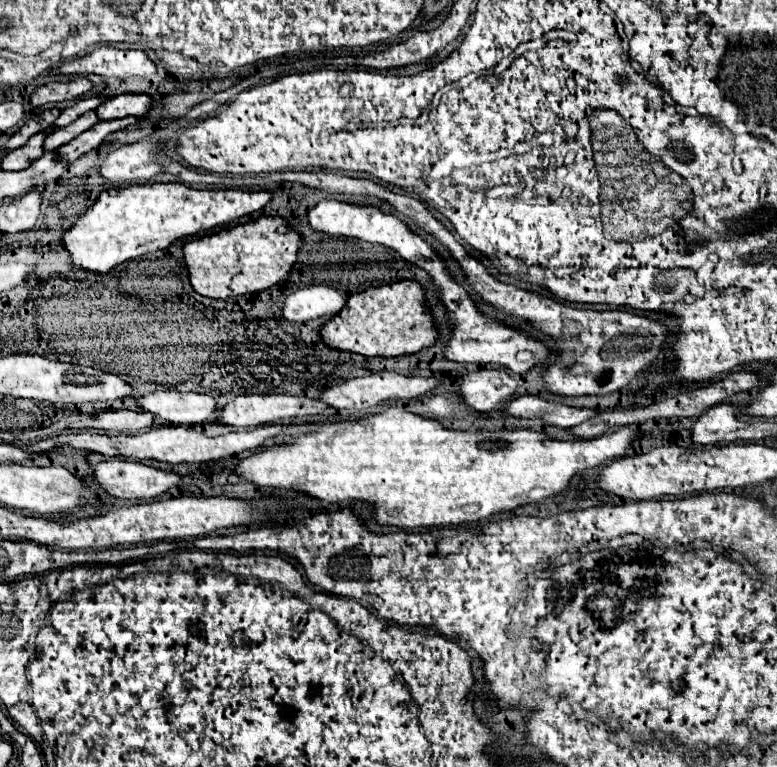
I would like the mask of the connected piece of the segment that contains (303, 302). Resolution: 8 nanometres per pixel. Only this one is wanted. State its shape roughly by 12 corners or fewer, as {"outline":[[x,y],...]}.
{"outline":[[307,286],[283,302],[283,318],[333,318],[345,298],[329,286]]}

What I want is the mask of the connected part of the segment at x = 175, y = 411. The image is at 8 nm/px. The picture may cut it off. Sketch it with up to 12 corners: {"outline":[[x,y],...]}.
{"outline":[[157,390],[135,404],[169,424],[215,418],[207,394]]}

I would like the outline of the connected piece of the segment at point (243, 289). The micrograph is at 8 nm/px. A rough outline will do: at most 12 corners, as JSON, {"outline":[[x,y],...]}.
{"outline":[[279,216],[183,246],[207,298],[285,280],[301,236]]}

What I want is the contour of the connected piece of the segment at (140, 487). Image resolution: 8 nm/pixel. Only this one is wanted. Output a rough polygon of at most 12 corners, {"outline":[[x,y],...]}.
{"outline":[[119,458],[99,462],[99,490],[149,500],[181,482],[179,474]]}

